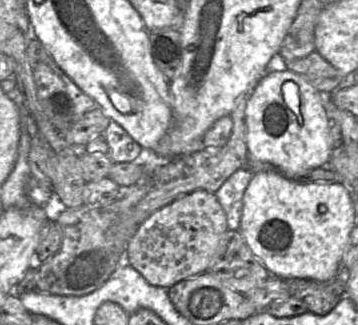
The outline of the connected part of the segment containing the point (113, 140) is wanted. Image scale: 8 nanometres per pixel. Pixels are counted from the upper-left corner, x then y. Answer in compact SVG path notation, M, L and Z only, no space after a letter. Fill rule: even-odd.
M110 121L103 133L108 145L107 156L113 163L134 161L141 153L142 147L114 121Z

